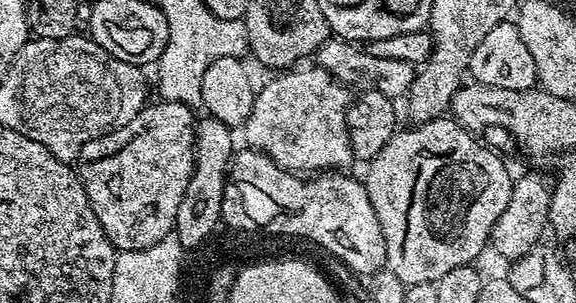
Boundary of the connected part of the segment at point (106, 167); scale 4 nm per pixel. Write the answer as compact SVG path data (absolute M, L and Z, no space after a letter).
M156 100L144 105L143 109L125 127L116 127L112 133L101 135L85 147L81 147L77 158L77 172L89 195L89 203L97 215L97 223L116 250L137 251L161 243L161 239L172 236L177 207L189 187L189 179L195 170L195 126L192 106L182 105L176 101Z

